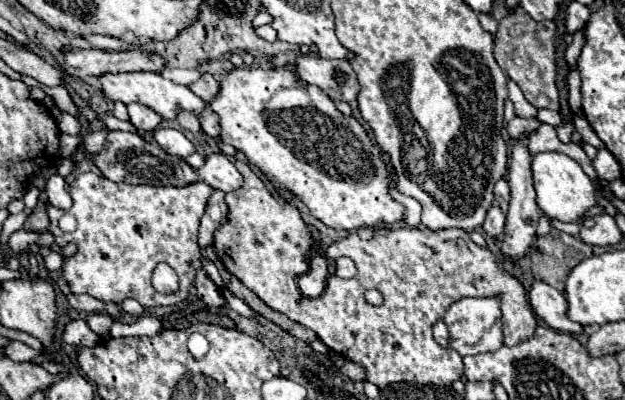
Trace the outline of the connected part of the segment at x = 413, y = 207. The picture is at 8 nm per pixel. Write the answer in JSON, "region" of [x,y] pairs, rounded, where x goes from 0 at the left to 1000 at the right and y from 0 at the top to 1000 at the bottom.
{"region":[[[627,470],[624,480],[627,480],[627,490],[630,490],[637,505],[643,505],[643,510],[650,515],[650,525],[653,525],[653,540],[650,540],[646,555],[659,570],[670,568],[674,558],[675,515],[672,515],[662,495],[653,495],[653,490],[640,485],[634,470]]]}

